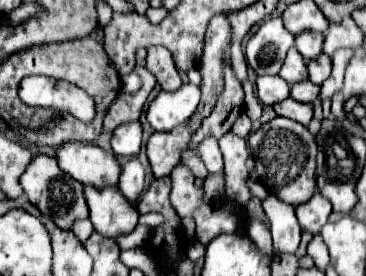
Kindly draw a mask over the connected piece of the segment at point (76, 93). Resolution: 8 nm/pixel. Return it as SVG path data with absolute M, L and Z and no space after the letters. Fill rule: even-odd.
M24 77L18 91L20 99L32 107L50 107L54 111L66 111L68 115L84 121L92 121L96 115L94 101L76 85L68 81L56 81L52 77Z

